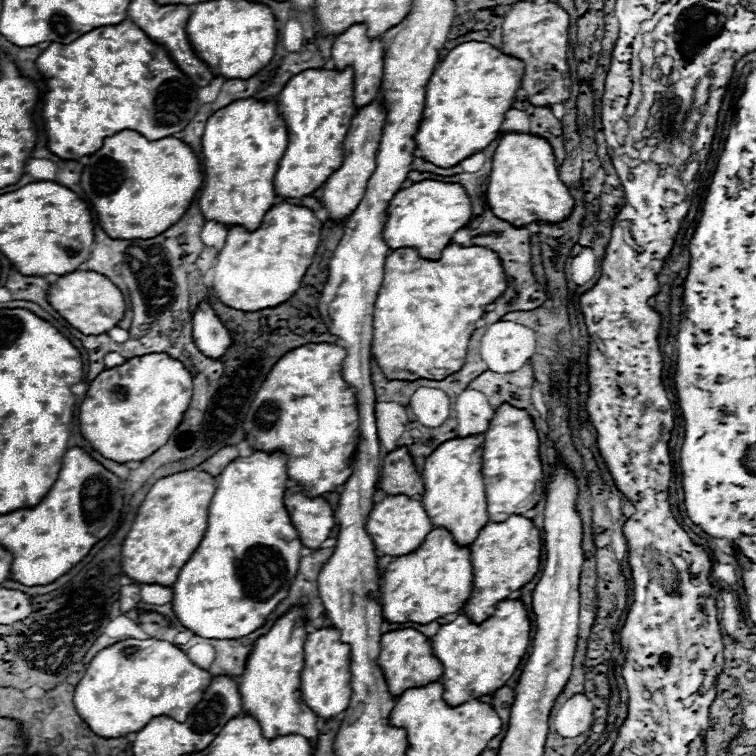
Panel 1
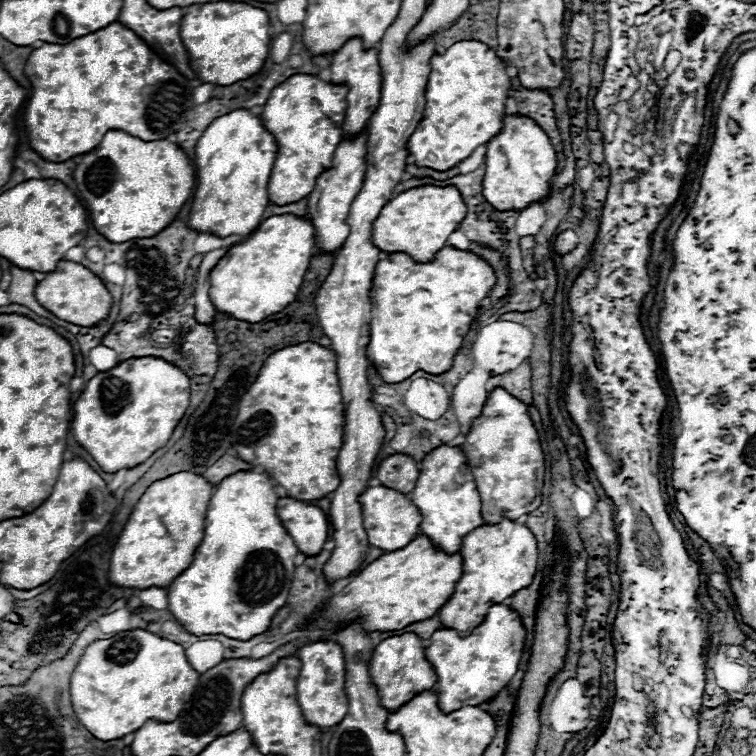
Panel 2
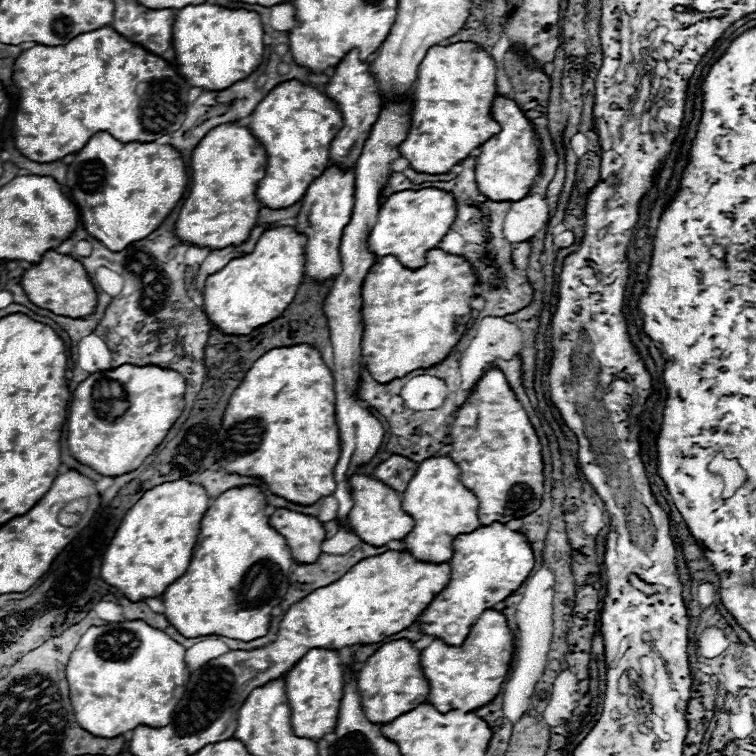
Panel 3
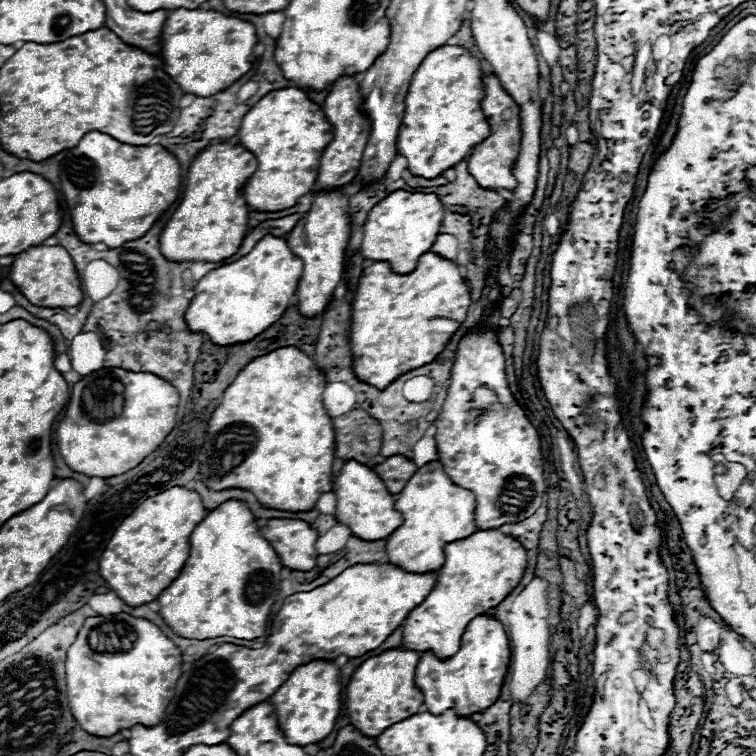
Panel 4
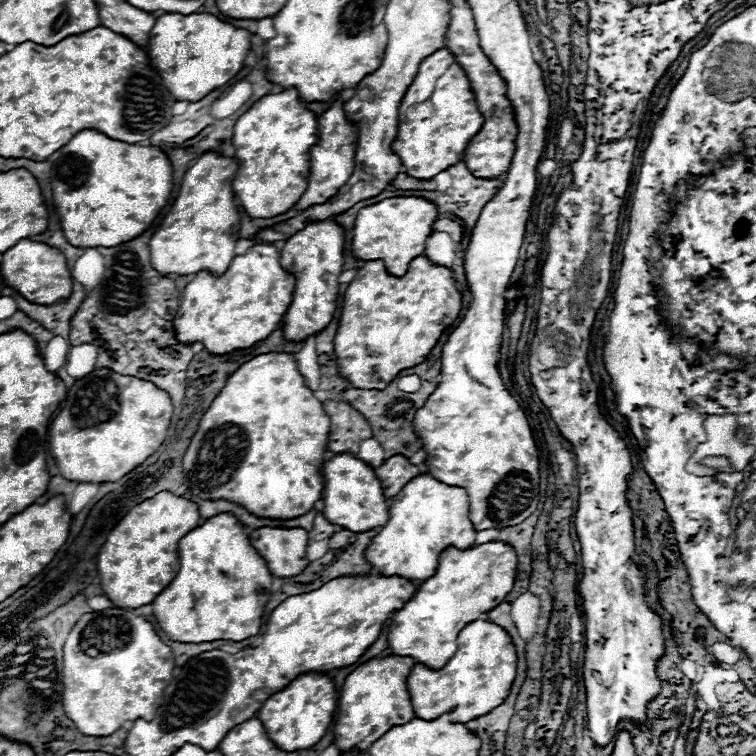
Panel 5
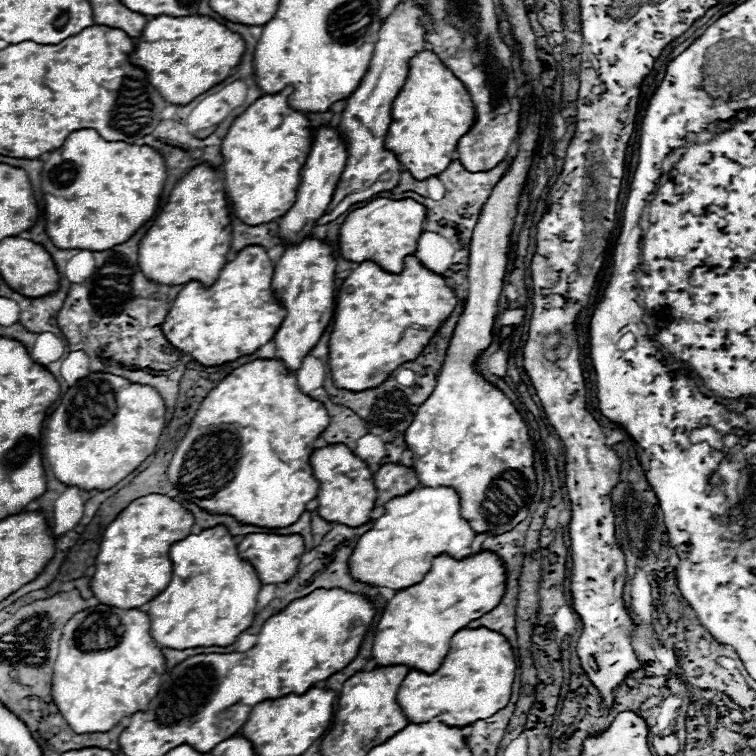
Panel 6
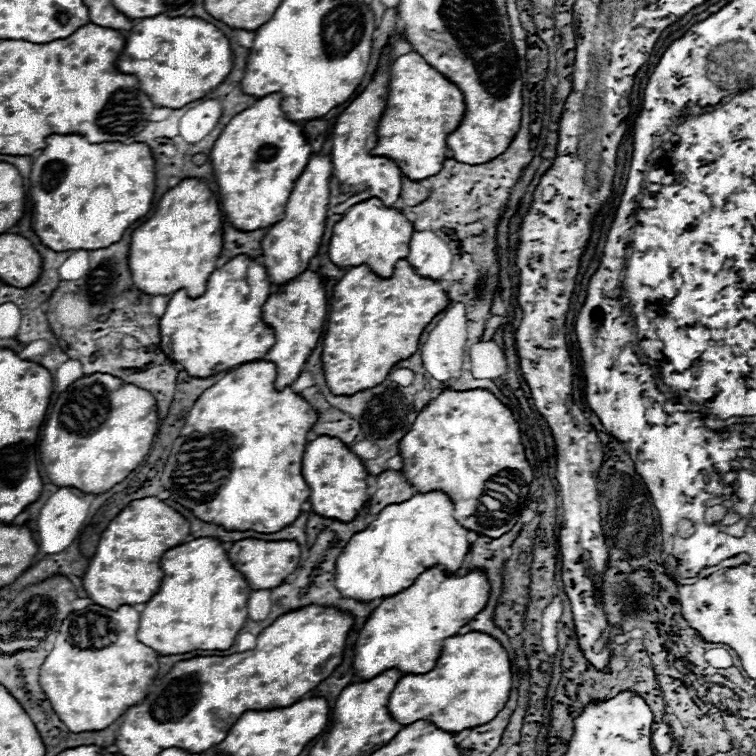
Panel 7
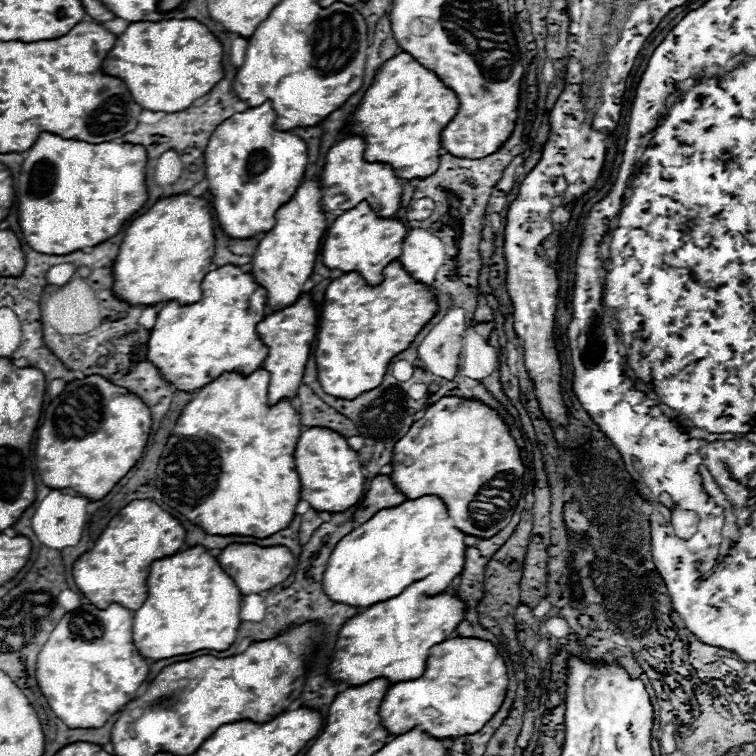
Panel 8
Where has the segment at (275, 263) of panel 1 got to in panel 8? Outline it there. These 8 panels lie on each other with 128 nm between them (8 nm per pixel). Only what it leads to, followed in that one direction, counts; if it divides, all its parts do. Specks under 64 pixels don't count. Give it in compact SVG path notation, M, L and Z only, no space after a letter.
M228 264L228 268L218 268L204 276L202 298L198 302L180 306L176 300L172 300L164 308L160 308L148 340L148 360L158 366L158 370L166 380L170 380L178 390L184 392L202 388L204 384L216 380L220 374L238 368L244 374L252 374L254 370L260 368L260 364L268 356L268 346L260 340L256 332L256 324L264 316L266 316L264 286L260 286L250 272L244 272L242 268L232 268L232 264Z

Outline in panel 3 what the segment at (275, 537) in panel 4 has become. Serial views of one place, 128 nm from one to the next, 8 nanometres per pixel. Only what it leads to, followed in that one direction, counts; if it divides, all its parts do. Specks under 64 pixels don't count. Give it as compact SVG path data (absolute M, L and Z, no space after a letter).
M276 508L270 524L286 538L292 558L298 564L314 564L322 554L320 546L326 540L326 530L316 516Z

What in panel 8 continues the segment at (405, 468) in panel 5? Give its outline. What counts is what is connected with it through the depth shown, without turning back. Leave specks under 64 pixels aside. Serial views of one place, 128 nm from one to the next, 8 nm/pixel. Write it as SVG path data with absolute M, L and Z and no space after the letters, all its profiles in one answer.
M380 474L376 476L370 486L368 492L364 494L358 512L356 512L356 524L364 524L368 522L376 512L380 512L382 508L392 508L398 506L406 500L406 496L394 486L392 478L388 474Z

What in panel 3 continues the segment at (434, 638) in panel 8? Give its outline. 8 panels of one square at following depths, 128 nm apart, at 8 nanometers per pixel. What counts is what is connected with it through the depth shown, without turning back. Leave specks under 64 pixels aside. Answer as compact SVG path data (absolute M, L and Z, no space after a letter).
M506 524L480 526L474 532L460 534L454 540L454 556L450 560L452 578L448 586L432 600L418 618L422 630L442 638L446 644L460 646L484 610L512 596L534 568L534 552L520 532L512 532Z

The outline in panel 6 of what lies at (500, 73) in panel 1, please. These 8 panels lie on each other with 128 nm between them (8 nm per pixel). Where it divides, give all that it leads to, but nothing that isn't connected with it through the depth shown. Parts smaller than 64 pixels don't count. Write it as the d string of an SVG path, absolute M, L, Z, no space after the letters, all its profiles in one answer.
M420 52L410 62L408 78L392 102L392 124L384 146L396 154L404 170L416 180L438 176L454 160L456 144L472 124L476 122L476 110L468 96L468 90L450 68L434 52Z

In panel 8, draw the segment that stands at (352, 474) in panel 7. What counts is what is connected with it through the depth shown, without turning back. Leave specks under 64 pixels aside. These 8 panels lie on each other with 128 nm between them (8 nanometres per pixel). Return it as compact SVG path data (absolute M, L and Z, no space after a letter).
M310 428L300 434L294 452L296 472L302 484L302 500L318 512L346 512L360 502L366 488L358 452L354 452L346 438L330 428Z

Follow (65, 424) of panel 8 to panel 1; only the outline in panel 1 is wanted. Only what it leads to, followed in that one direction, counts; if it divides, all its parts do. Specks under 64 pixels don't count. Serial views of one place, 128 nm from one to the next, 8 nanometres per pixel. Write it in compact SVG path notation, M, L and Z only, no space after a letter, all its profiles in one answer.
M168 354L134 356L122 366L104 370L90 384L80 404L84 438L104 458L114 462L144 460L168 442L180 426L192 400L192 376L184 364Z

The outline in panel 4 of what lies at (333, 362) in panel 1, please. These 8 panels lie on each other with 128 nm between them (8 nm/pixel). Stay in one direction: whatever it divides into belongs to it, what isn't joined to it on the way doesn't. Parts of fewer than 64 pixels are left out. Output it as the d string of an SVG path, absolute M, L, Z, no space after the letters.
M278 348L254 358L248 366L244 366L222 394L222 404L214 410L208 436L200 448L202 476L206 484L214 490L252 490L256 498L268 508L280 508L288 512L312 510L322 494L332 492L336 430L332 428L332 418L322 404L324 386L324 372L320 372L314 360L300 348Z

